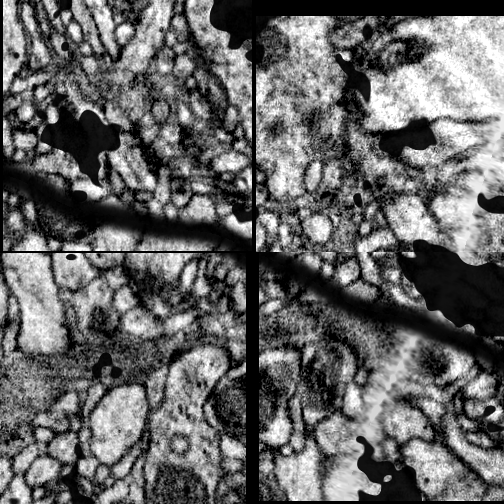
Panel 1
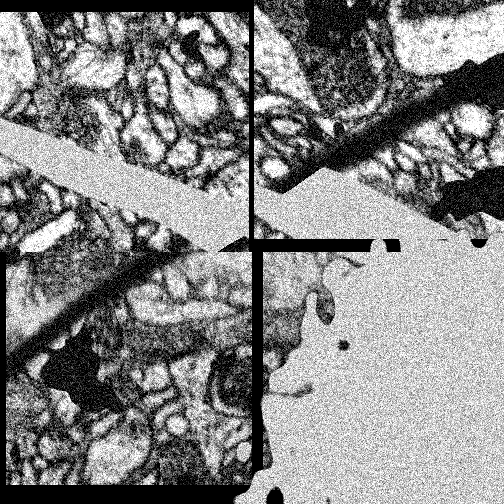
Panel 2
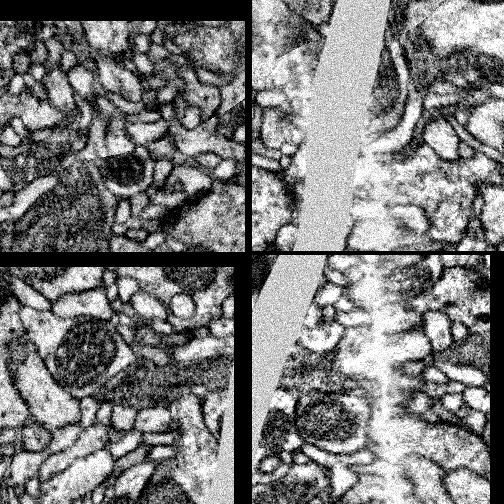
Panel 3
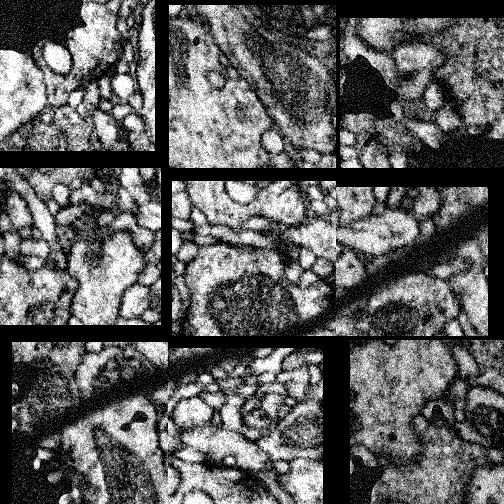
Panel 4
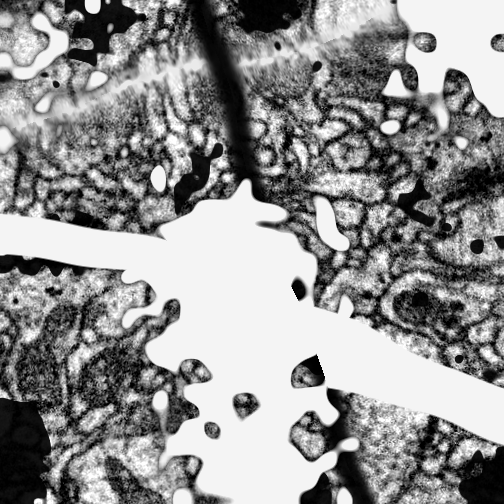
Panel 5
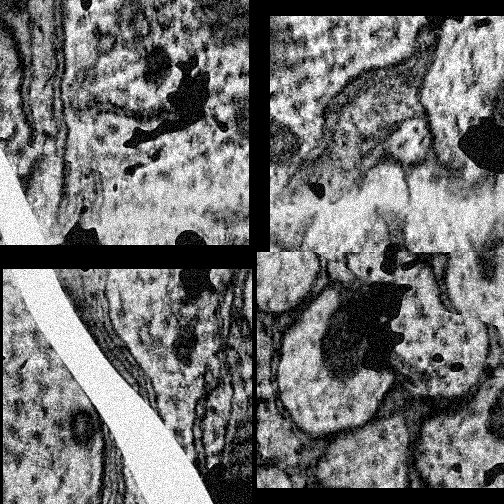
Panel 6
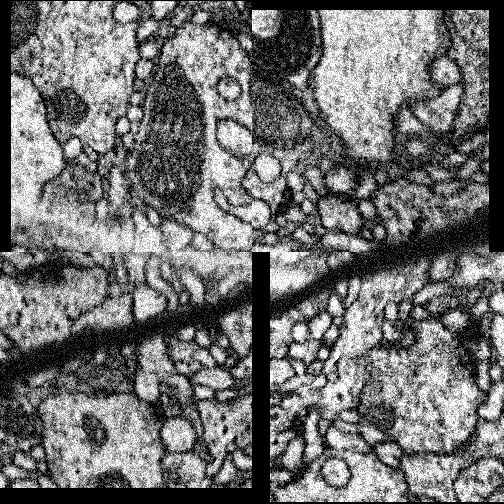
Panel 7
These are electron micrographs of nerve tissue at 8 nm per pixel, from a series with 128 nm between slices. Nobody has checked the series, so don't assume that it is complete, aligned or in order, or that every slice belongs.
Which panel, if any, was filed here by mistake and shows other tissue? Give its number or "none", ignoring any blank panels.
6

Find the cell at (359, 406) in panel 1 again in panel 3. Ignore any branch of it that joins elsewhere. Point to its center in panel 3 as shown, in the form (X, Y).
(453, 447)

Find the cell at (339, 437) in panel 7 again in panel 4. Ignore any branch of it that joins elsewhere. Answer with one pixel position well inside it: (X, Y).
(215, 442)

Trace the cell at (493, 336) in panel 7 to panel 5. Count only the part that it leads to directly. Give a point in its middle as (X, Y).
(480, 334)

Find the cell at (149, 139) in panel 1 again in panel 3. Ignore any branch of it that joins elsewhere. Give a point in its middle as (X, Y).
(164, 168)

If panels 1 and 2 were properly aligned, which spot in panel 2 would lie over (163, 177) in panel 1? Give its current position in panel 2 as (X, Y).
(174, 138)

